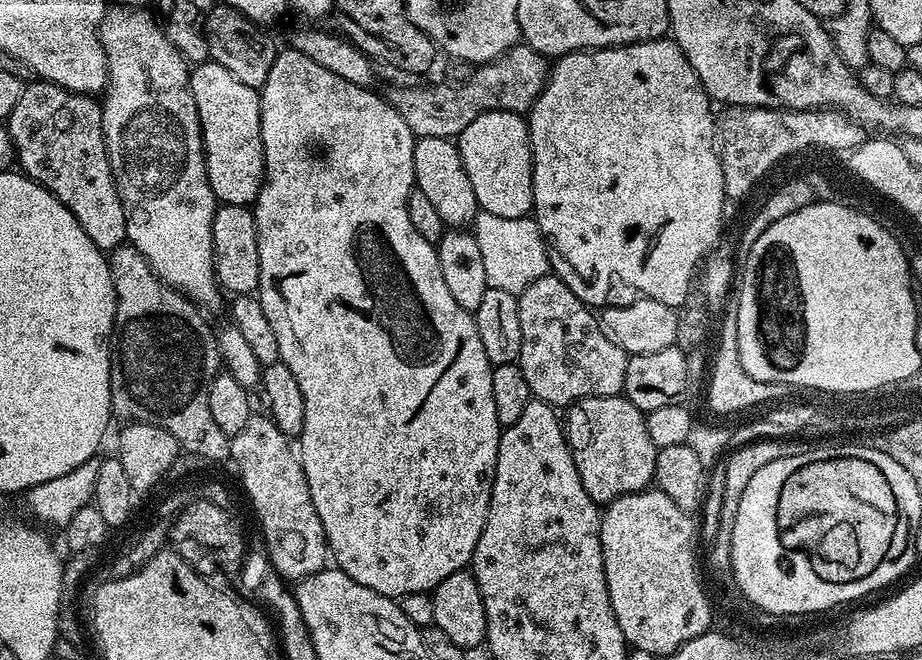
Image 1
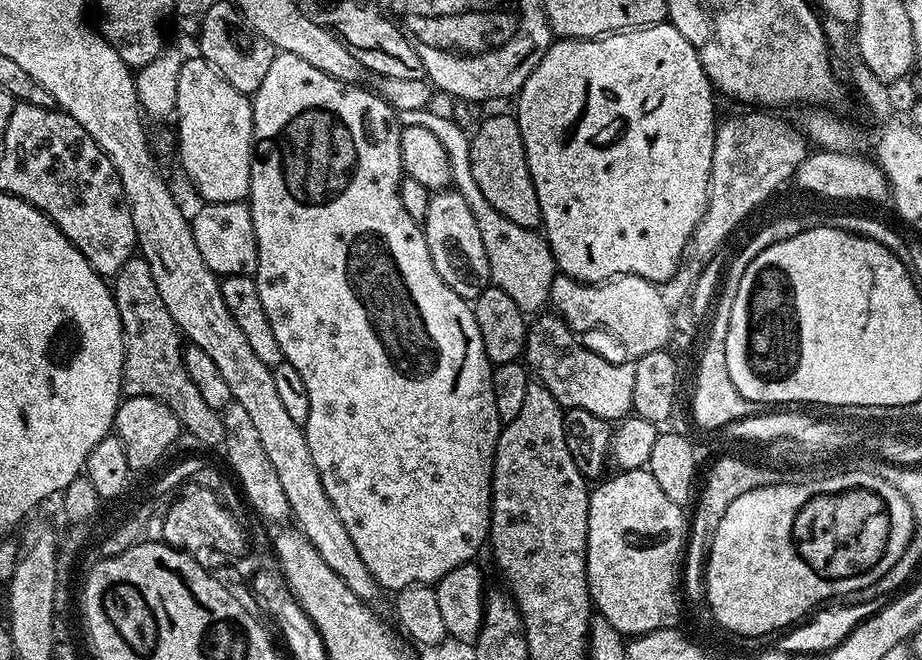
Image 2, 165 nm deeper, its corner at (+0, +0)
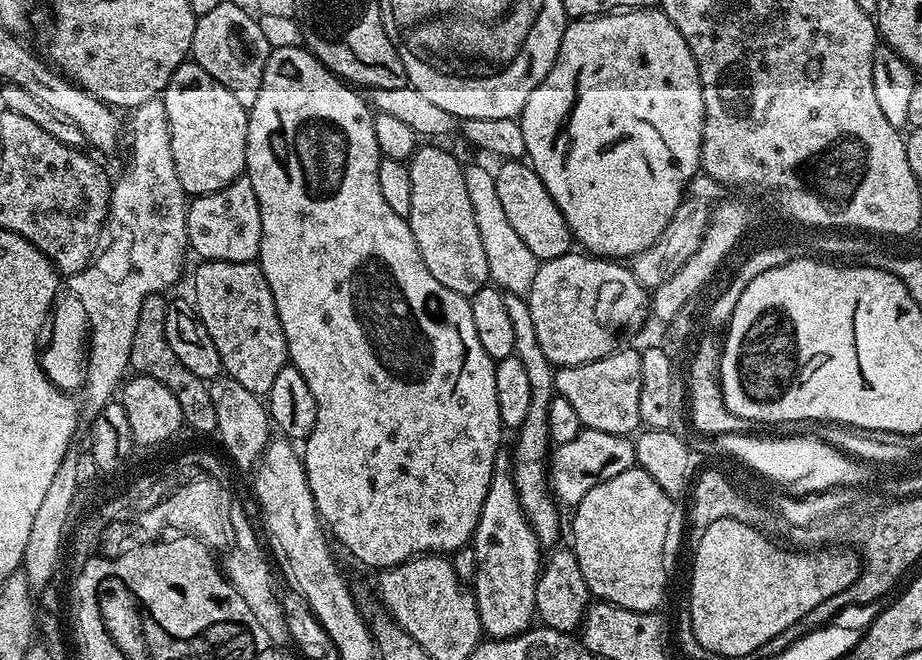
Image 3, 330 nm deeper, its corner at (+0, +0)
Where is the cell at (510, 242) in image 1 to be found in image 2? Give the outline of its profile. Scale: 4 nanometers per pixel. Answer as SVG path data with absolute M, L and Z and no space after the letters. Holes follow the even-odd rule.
M431 107L402 110L398 113L398 120L403 126L423 126L425 130L431 130L438 137L438 142L442 142L442 146L446 150L446 158L450 158L451 187L458 194L462 194L462 198L466 198L466 206L470 206L470 214L474 214L474 222L478 222L478 230L482 233L482 246L486 246L486 262L490 262L491 283L498 290L505 292L508 297L514 298L514 303L525 314L539 313L543 309L540 307L549 303L550 286L558 274L556 260L552 257L547 239L539 231L526 226L517 226L515 222L510 222L510 218L502 218L502 214L498 214L498 210L494 210L494 206L490 206L490 202L486 202L486 197L482 195L482 190L478 190L478 182L474 182L474 174L470 170L472 142L469 133L467 131L464 133L450 117L432 111Z

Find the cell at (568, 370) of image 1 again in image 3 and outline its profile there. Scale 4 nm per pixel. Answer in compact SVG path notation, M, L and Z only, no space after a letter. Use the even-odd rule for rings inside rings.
M623 348L618 352L620 360L605 358L582 366L556 368L556 390L570 402L584 428L631 437L641 427L638 393L642 390L642 358L637 349Z

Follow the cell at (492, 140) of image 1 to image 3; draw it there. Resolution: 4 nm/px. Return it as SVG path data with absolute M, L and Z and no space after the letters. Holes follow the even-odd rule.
M505 159L500 165L501 168L497 167L494 172L498 199L502 201L510 226L514 226L514 231L520 235L522 242L526 242L526 247L536 255L537 260L543 262L573 251L574 237L570 226L531 164L523 159Z

